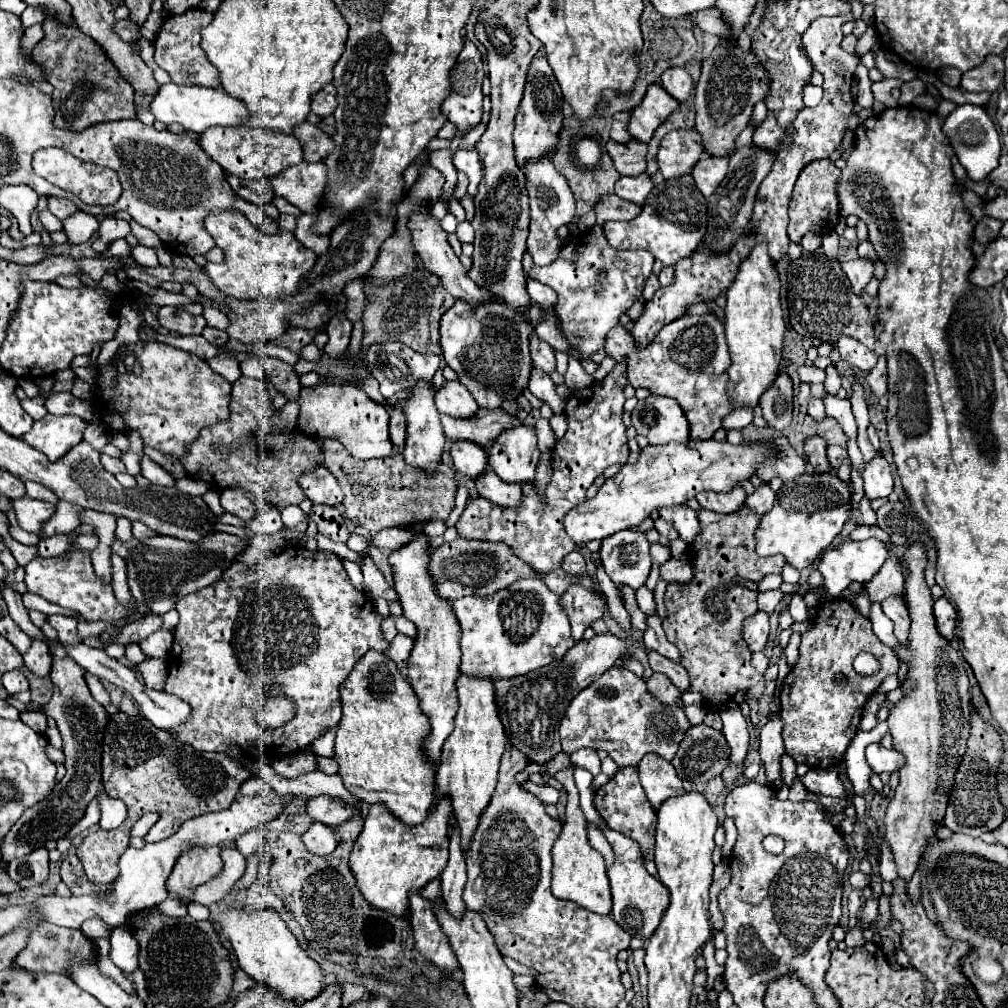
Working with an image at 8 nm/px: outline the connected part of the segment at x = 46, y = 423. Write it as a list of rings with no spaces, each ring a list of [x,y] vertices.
[[[47,414],[45,418],[33,422],[31,432],[23,436],[23,440],[43,452],[51,462],[57,462],[71,446],[79,444],[83,440],[83,428],[85,420],[77,416],[53,416]]]

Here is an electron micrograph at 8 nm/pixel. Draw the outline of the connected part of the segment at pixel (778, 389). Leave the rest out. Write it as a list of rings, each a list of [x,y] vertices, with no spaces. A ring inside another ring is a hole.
[[[779,372],[775,386],[771,386],[771,390],[759,398],[759,406],[763,410],[763,418],[771,428],[783,430],[789,426],[793,418],[793,388],[791,378],[785,372]]]

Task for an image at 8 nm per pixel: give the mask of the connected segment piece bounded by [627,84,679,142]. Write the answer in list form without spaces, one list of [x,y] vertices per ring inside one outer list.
[[[651,84],[645,92],[643,102],[631,110],[627,130],[635,140],[649,142],[657,126],[677,108],[679,108],[679,102],[675,102],[671,94],[667,94],[657,84]]]

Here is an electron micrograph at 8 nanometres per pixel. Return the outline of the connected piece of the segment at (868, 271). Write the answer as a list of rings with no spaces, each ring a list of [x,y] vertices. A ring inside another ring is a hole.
[[[851,260],[851,262],[843,262],[843,272],[847,274],[849,282],[851,282],[851,288],[855,290],[855,294],[863,294],[863,288],[867,286],[867,282],[871,280],[871,274],[873,274],[873,268],[871,268],[871,262],[869,260]]]

